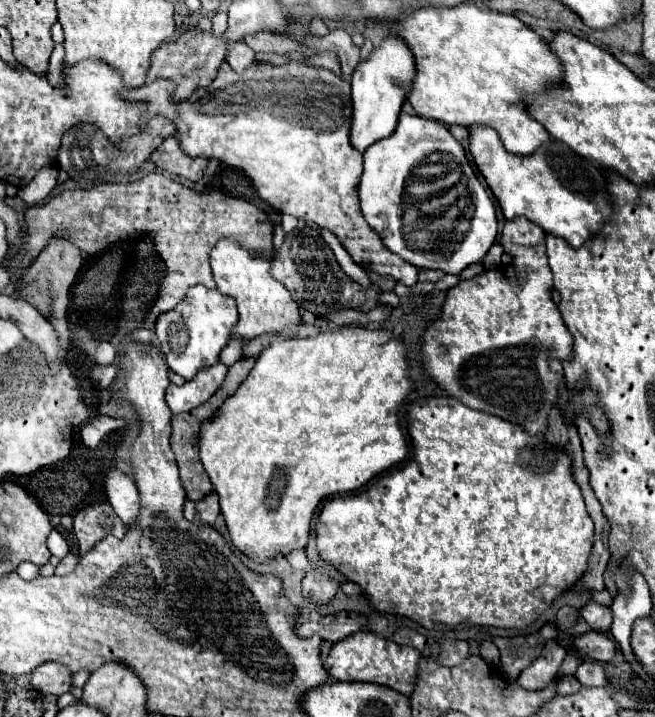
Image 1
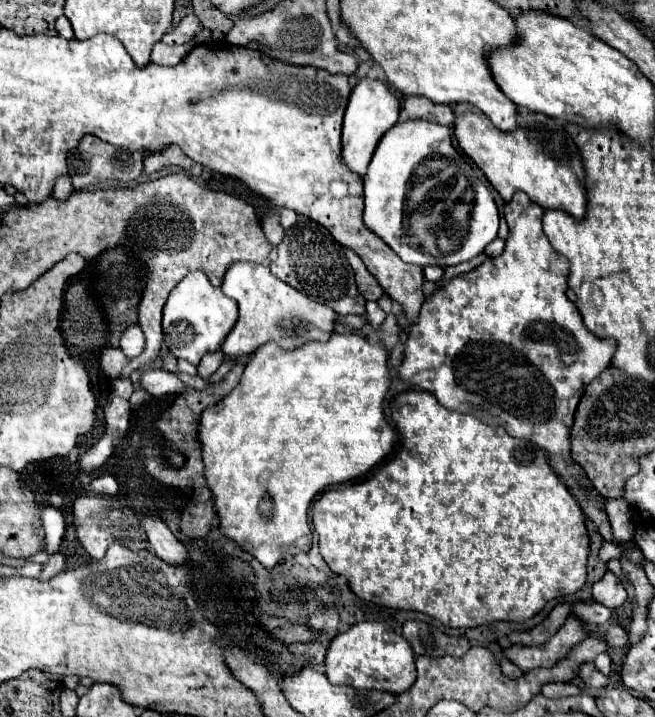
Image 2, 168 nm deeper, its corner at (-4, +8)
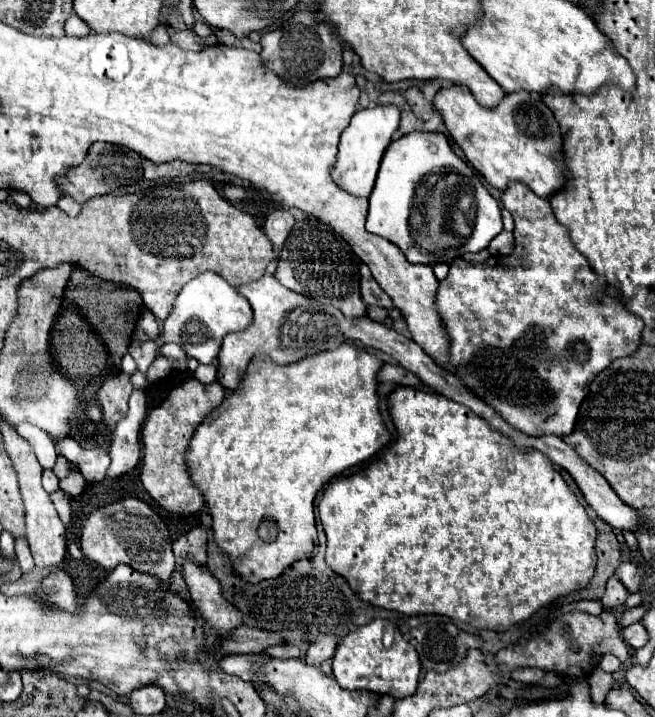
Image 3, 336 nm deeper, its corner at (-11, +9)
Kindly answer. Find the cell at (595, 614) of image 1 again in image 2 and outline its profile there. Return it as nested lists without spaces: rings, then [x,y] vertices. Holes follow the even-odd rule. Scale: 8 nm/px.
[[[606,573],[600,581],[596,581],[592,589],[592,599],[606,605],[608,609],[618,609],[626,601],[624,585],[620,585],[620,579],[614,573]]]

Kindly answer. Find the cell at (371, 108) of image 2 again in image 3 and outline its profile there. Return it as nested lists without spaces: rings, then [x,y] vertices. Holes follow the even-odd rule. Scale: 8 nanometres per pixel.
[[[373,106],[373,108],[359,110],[353,114],[349,126],[341,134],[337,160],[331,168],[331,176],[333,176],[335,184],[339,184],[339,188],[343,188],[345,192],[349,192],[353,196],[369,198],[383,152],[391,144],[391,138],[399,126],[399,116],[401,116],[401,112],[395,106]]]

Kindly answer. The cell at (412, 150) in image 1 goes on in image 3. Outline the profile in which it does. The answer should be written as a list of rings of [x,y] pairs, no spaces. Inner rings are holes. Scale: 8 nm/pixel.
[[[411,132],[393,140],[381,160],[375,188],[369,196],[367,230],[399,246],[411,264],[435,266],[439,262],[453,262],[453,258],[461,258],[467,252],[485,250],[503,230],[503,222],[499,202],[487,192],[481,176],[451,150],[443,134]]]

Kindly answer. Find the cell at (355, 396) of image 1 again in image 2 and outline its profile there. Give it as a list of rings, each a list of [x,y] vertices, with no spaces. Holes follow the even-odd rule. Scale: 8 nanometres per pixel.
[[[332,333],[328,341],[306,341],[304,345],[296,349],[288,349],[288,351],[284,351],[274,341],[256,349],[254,359],[246,365],[240,383],[220,403],[204,409],[202,419],[200,419],[200,429],[198,429],[198,437],[202,443],[202,457],[206,465],[204,475],[216,501],[220,531],[226,537],[234,539],[244,551],[254,555],[266,569],[276,565],[288,553],[296,555],[298,551],[308,551],[312,547],[312,529],[308,525],[308,507],[312,499],[328,485],[338,485],[338,483],[346,483],[356,477],[362,477],[364,473],[374,469],[380,461],[384,461],[398,443],[398,433],[390,427],[390,423],[384,417],[384,397],[390,389],[390,383],[392,381],[390,381],[390,365],[388,365],[386,347],[380,341],[370,343],[366,337],[358,333]]]

